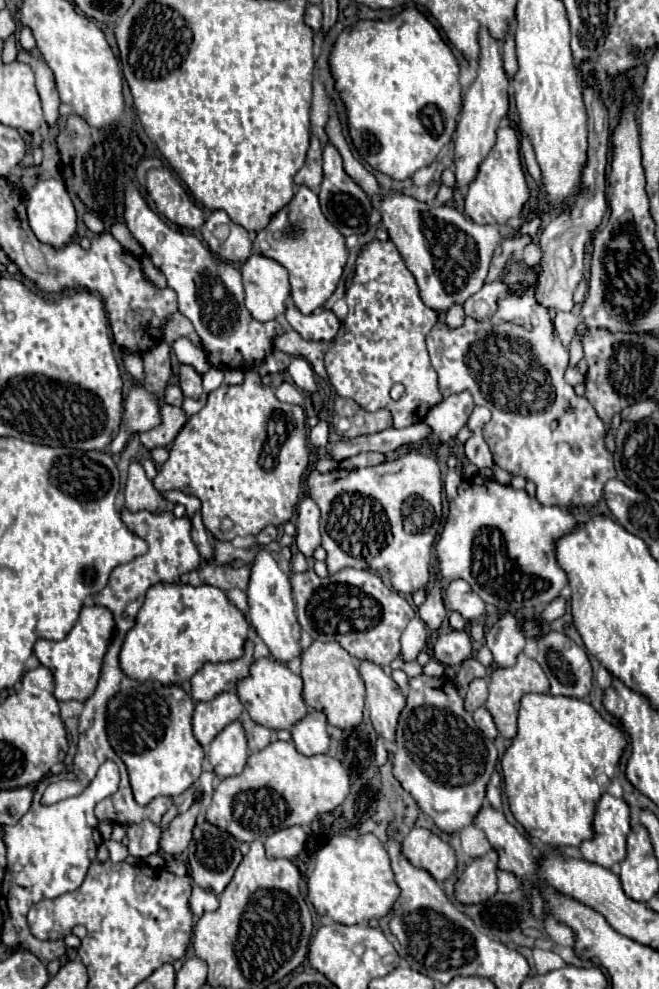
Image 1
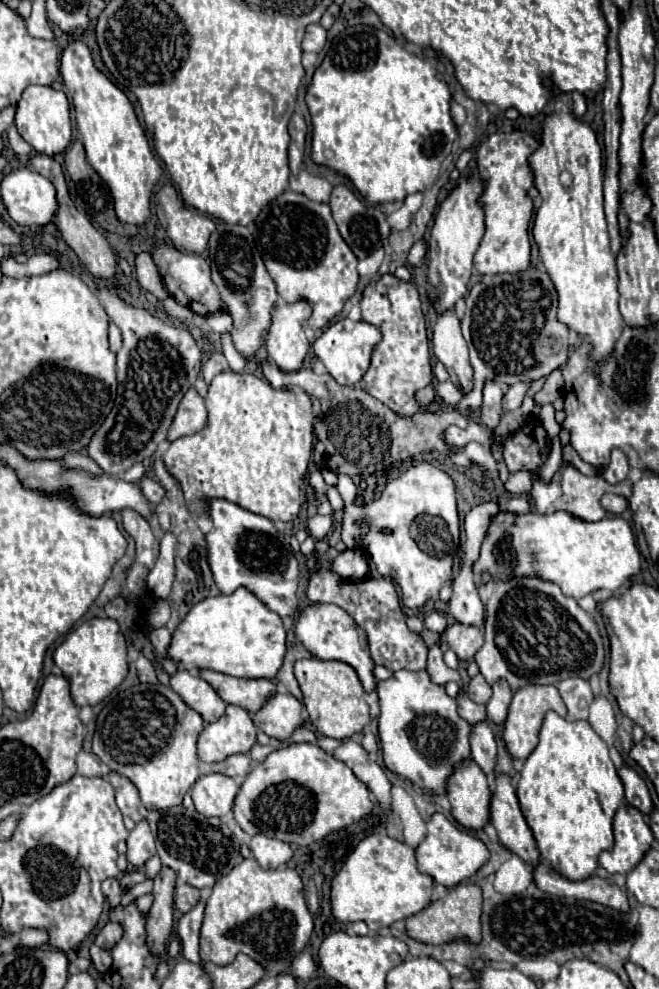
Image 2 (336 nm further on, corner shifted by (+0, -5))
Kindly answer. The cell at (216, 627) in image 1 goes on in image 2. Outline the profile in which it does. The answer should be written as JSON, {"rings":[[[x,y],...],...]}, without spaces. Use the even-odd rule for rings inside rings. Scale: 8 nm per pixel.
{"rings":[[[240,587],[232,595],[216,595],[206,597],[200,603],[196,603],[186,619],[176,627],[168,655],[178,661],[178,669],[212,669],[234,677],[244,679],[272,679],[276,677],[278,669],[282,667],[286,653],[286,629],[278,613],[270,611],[256,595],[252,595],[248,589]]]}

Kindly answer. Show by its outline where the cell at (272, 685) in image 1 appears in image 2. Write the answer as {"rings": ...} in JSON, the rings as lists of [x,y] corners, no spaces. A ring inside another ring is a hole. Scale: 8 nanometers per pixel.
{"rings":[[[198,669],[198,675],[208,681],[226,703],[238,705],[246,711],[256,711],[256,707],[264,703],[264,695],[276,691],[270,679],[238,679],[210,669]]]}

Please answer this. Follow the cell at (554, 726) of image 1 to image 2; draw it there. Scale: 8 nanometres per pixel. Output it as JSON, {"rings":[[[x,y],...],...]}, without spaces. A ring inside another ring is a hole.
{"rings":[[[554,711],[544,717],[540,741],[524,761],[520,773],[518,799],[526,823],[534,833],[542,859],[546,859],[554,871],[570,881],[584,881],[592,877],[598,867],[598,855],[612,849],[614,845],[612,817],[624,801],[624,787],[608,755],[608,745],[594,733],[588,721],[566,721]]]}

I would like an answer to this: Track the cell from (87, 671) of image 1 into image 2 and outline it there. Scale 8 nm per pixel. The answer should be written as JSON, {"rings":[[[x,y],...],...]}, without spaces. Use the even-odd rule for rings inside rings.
{"rings":[[[94,617],[84,621],[80,627],[72,629],[66,639],[54,651],[54,663],[62,669],[64,677],[70,681],[72,699],[78,707],[96,705],[108,697],[128,675],[126,659],[126,637],[114,619]]]}

